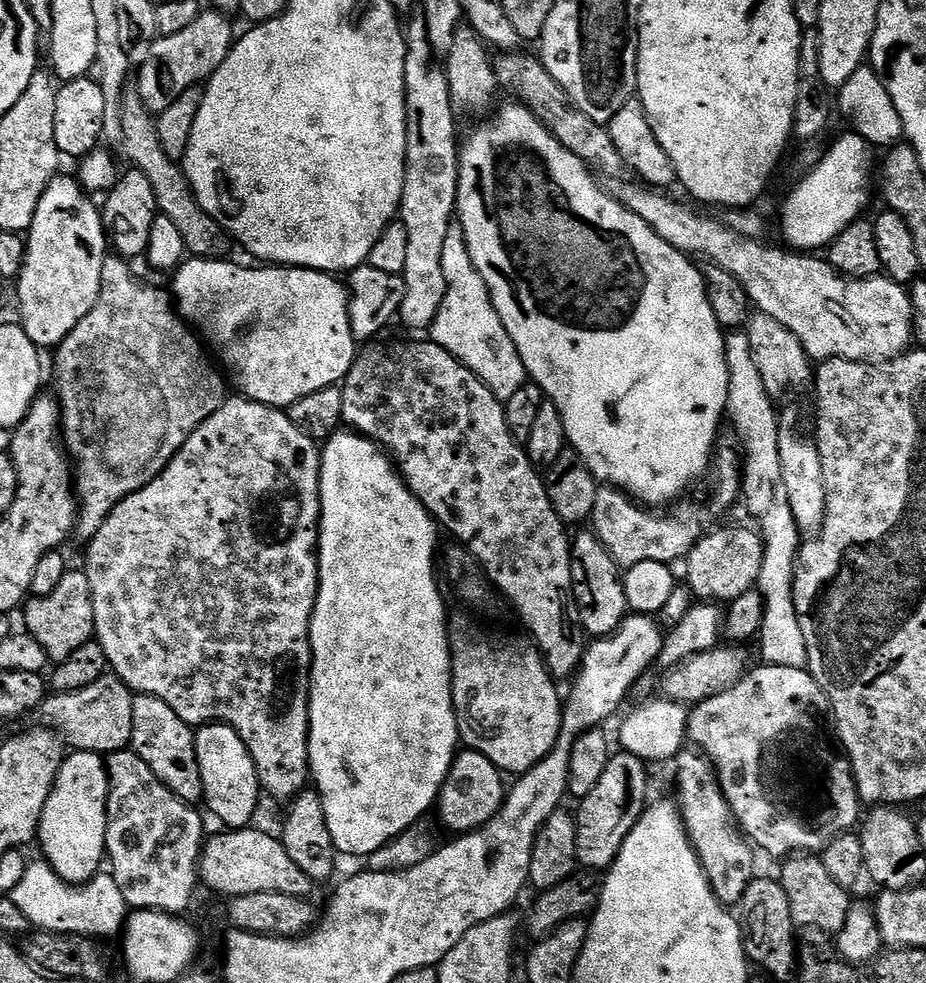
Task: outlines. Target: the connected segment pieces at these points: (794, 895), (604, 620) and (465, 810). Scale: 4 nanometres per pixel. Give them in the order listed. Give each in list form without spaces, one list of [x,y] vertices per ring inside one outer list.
[[[796,854],[783,861],[784,869],[778,873],[780,885],[790,898],[790,914],[793,925],[804,928],[817,928],[820,932],[835,934],[846,926],[846,914],[850,914],[854,900],[849,889],[838,886],[826,871],[823,859],[816,854]]]
[[[585,530],[571,537],[572,545],[572,596],[576,599],[576,609],[580,611],[579,622],[589,637],[609,636],[629,615],[630,609],[622,570],[610,558],[606,546],[595,532]]]
[[[464,750],[452,761],[452,769],[448,771],[446,782],[440,791],[438,812],[440,808],[440,820],[452,831],[452,834],[474,832],[490,818],[498,814],[498,810],[504,805],[506,795],[505,777],[490,758],[486,758],[480,752]]]

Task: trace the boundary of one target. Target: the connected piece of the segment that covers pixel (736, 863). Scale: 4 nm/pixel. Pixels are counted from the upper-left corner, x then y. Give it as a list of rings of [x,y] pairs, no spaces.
[[[685,746],[677,754],[674,767],[676,767],[674,803],[684,824],[684,832],[688,835],[688,843],[696,851],[698,862],[706,874],[706,882],[720,904],[739,905],[742,894],[746,894],[746,886],[750,886],[750,882],[754,879],[755,872],[752,871],[755,870],[756,864],[752,861],[753,845],[736,822],[732,807],[724,797],[720,780],[716,777],[716,768],[699,748]]]

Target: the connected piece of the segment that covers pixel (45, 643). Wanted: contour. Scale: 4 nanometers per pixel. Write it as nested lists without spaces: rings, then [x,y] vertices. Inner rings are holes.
[[[70,570],[50,594],[29,599],[23,605],[23,612],[23,627],[34,638],[34,642],[38,642],[42,650],[46,650],[48,659],[52,662],[70,658],[70,654],[74,654],[78,646],[86,646],[86,642],[93,639],[96,631],[90,582],[82,570]]]

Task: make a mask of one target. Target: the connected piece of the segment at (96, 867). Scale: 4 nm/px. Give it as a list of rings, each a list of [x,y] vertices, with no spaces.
[[[73,751],[71,754],[65,755],[64,765],[58,770],[58,778],[56,785],[52,788],[50,798],[46,802],[46,810],[40,819],[40,827],[38,829],[38,845],[42,851],[43,859],[47,860],[49,866],[55,870],[56,873],[62,877],[67,884],[86,884],[92,880],[101,871],[100,863],[103,865],[106,860],[106,826],[108,825],[108,769],[106,767],[106,760],[101,753],[98,752],[77,752]]]

